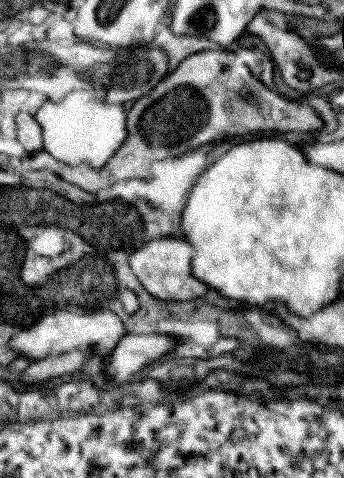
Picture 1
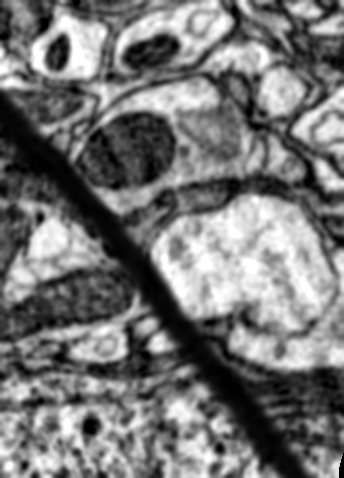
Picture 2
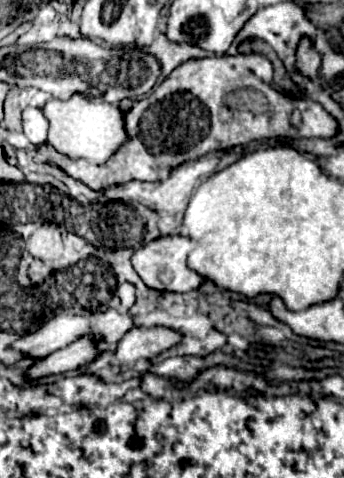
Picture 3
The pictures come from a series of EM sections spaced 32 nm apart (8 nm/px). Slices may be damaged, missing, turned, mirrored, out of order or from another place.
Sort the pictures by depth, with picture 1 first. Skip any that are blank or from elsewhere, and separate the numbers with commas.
1, 3, 2

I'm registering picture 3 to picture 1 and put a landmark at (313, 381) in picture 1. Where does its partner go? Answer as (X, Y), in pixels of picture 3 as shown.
(305, 377)

